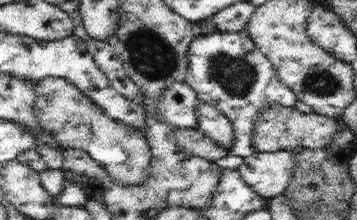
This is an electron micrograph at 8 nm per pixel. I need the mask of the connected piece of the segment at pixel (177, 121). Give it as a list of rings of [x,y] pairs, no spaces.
[[[186,80],[164,88],[155,100],[157,119],[177,128],[198,128],[197,104],[199,103],[194,90]]]

